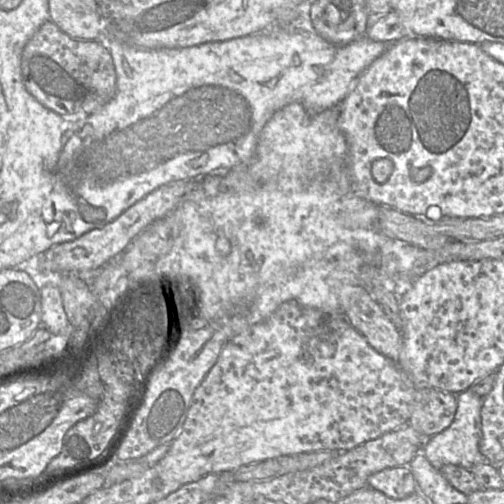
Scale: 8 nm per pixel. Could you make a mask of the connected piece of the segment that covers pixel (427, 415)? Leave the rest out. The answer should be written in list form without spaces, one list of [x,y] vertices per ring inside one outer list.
[[[425,388],[415,394],[415,405],[407,422],[423,437],[434,436],[450,426],[457,410],[457,396]]]

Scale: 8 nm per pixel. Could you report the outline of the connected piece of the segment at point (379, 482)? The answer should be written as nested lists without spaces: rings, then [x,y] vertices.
[[[409,466],[389,467],[369,476],[368,486],[393,499],[404,499],[418,491]]]

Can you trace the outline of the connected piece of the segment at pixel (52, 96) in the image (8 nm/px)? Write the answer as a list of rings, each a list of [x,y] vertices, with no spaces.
[[[51,20],[45,22],[25,45],[21,73],[27,91],[58,114],[94,112],[107,104],[117,89],[114,63],[103,39],[73,38]]]

